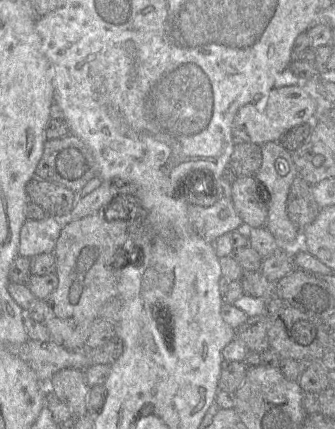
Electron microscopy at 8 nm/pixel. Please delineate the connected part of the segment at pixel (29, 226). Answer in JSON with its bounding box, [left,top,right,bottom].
[18,217,63,258]

